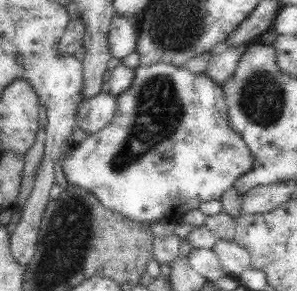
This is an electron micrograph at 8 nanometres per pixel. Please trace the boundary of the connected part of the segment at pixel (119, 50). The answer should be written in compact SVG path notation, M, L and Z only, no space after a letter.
M113 16L108 34L110 55L122 60L136 52L138 31L138 18Z

